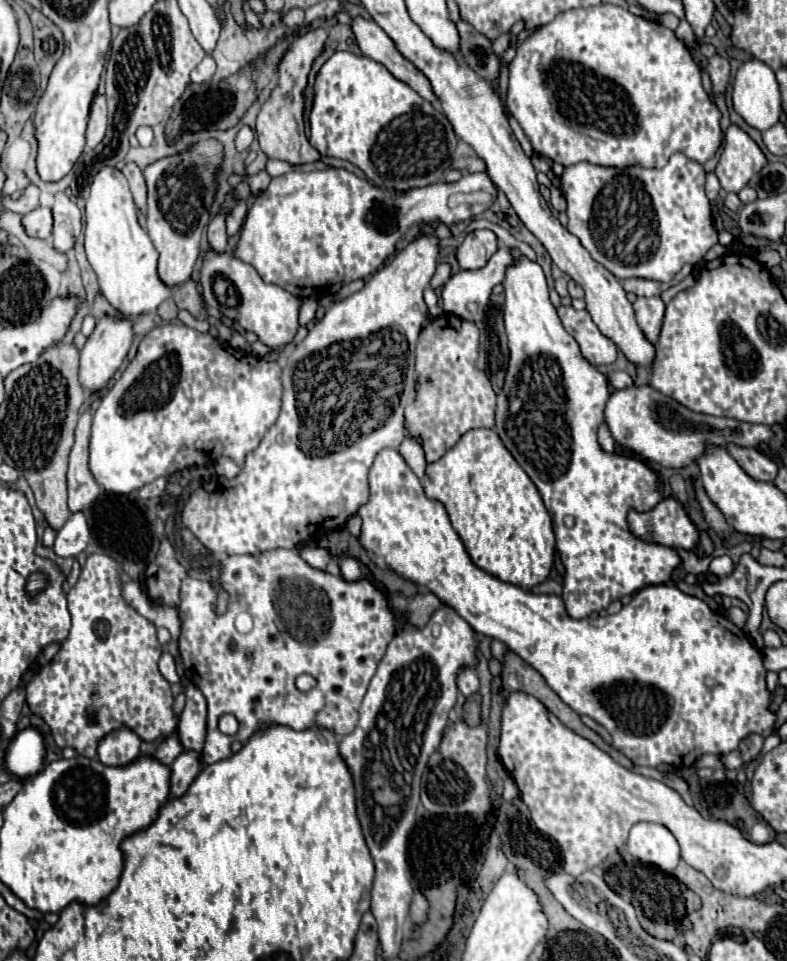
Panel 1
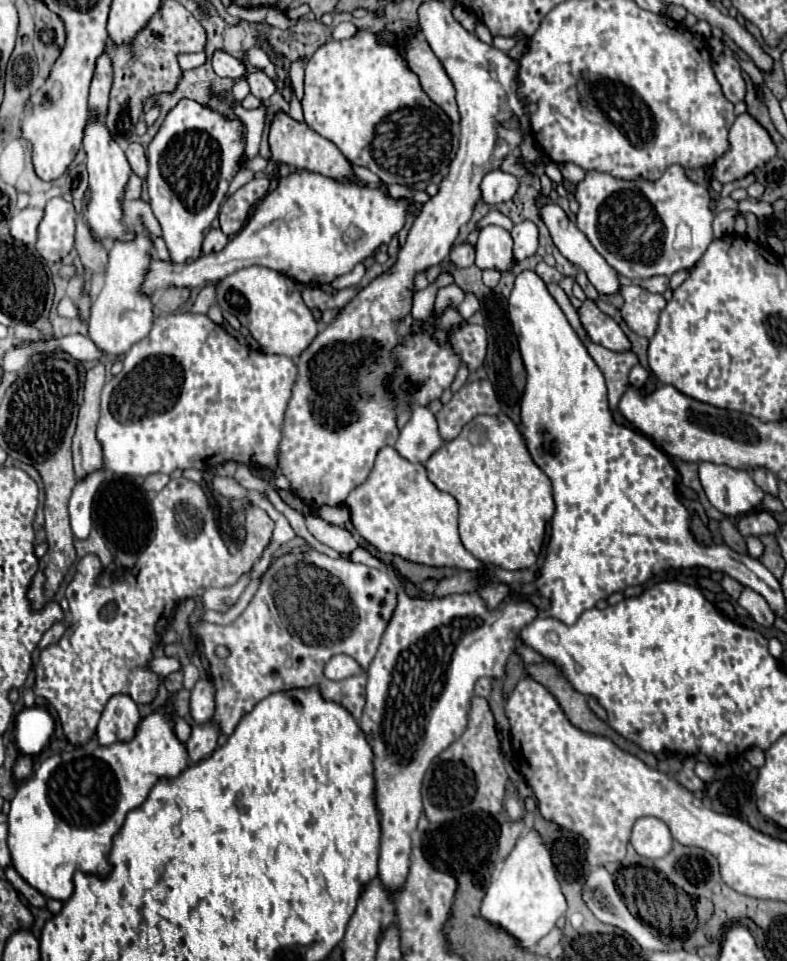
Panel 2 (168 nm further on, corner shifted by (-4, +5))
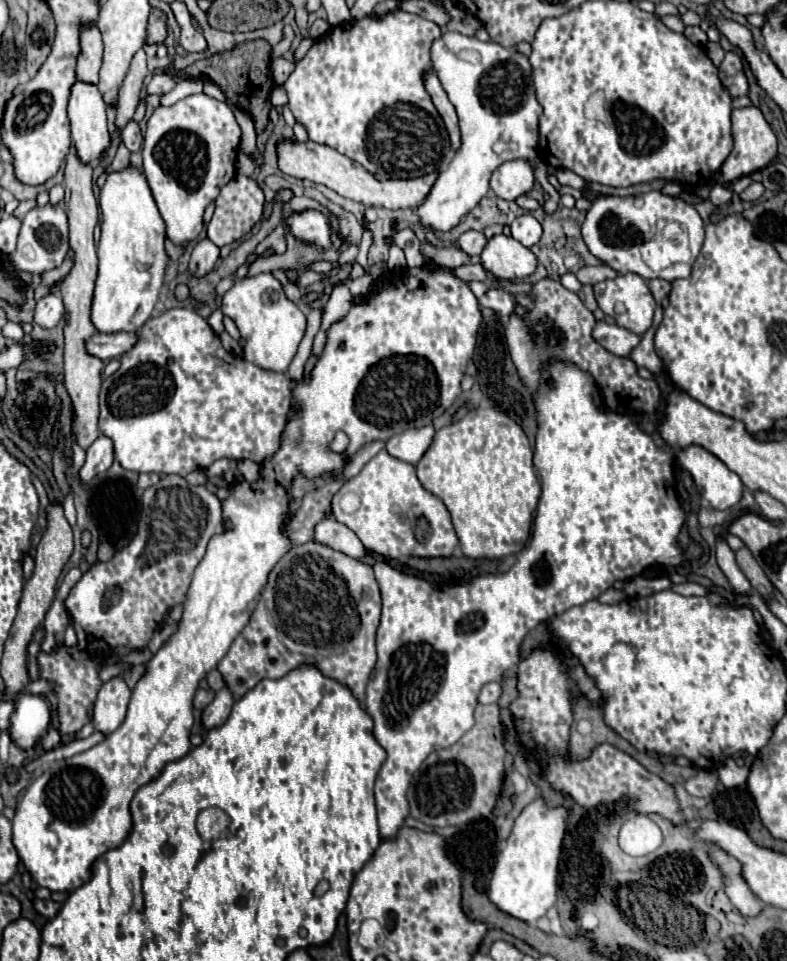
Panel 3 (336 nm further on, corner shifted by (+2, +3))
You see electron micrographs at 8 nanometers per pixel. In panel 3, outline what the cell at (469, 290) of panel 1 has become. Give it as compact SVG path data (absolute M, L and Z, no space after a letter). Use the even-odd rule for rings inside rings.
M532 214L518 216L510 224L510 230L512 230L512 238L516 238L526 248L532 248L542 236L542 226L538 224L538 220Z

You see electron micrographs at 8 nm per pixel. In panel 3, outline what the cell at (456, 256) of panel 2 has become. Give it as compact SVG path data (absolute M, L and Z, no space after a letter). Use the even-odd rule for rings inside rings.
M468 230L458 238L460 250L466 252L468 256L478 256L482 252L484 244L486 244L486 236L482 232L476 232L476 230Z

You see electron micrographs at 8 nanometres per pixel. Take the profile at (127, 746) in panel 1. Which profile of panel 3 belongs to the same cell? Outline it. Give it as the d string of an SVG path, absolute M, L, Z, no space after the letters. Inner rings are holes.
M112 678L106 682L94 704L94 730L102 734L114 732L126 718L130 694L132 692L122 678Z

